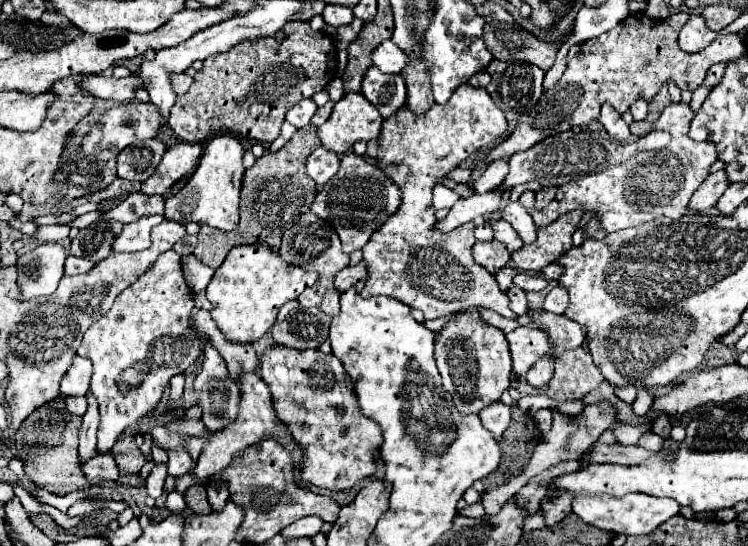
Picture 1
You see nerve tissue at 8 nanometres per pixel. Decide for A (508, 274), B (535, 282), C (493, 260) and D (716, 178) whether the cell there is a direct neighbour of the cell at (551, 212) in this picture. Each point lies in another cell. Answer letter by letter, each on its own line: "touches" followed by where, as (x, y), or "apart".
A: apart
B: apart
C: apart
D: touches (695, 192)

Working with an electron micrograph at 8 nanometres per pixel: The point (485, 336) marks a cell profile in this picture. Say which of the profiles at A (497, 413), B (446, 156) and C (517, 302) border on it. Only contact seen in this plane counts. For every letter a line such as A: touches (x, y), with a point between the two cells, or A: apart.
A: touches (488, 405)
B: touches (467, 308)
C: apart

